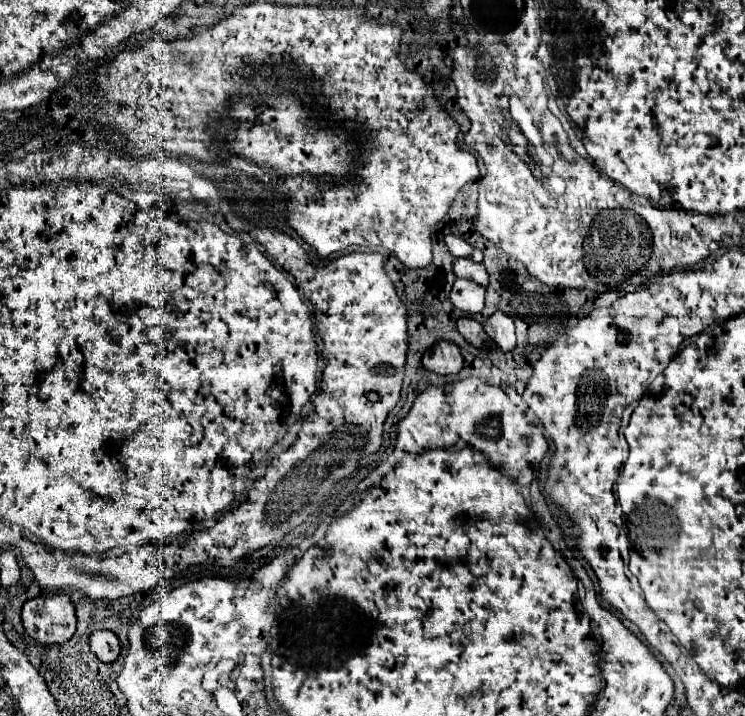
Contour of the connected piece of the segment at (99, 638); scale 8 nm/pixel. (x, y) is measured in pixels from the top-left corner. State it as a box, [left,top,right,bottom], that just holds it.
[89,630,121,662]

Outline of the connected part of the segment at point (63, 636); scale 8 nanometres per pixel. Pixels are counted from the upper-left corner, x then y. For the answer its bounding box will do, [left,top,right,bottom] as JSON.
[21,592,77,644]

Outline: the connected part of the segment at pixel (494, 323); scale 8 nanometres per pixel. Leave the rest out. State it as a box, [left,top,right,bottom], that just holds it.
[483,310,515,352]

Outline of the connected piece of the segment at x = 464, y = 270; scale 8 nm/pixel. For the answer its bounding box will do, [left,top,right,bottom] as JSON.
[453,258,489,286]

